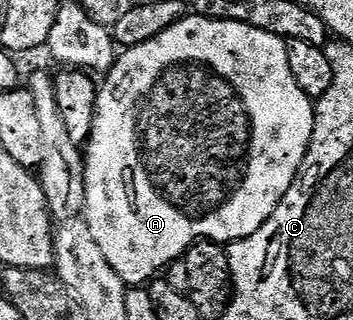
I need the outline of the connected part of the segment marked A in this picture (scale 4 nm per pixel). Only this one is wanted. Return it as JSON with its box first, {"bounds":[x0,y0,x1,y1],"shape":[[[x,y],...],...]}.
{"bounds":[84,16,315,288],"shape":[[[187,16],[179,20],[176,24],[172,24],[172,28],[160,32],[160,34],[152,40],[148,40],[139,46],[123,49],[121,53],[117,55],[113,68],[109,70],[105,78],[106,83],[104,83],[103,86],[101,83],[101,85],[97,87],[98,103],[94,105],[94,123],[90,129],[90,137],[84,146],[84,149],[86,149],[86,172],[84,168],[84,180],[86,176],[86,211],[84,211],[84,217],[88,228],[92,232],[92,240],[96,240],[96,244],[100,244],[100,252],[104,252],[104,260],[108,260],[108,264],[112,264],[112,268],[122,277],[127,287],[138,288],[143,284],[149,283],[155,276],[161,275],[171,262],[179,261],[179,259],[185,255],[186,251],[196,242],[203,240],[209,240],[219,244],[238,242],[242,238],[252,236],[252,232],[256,232],[270,219],[272,212],[280,204],[280,200],[286,195],[288,188],[294,183],[294,178],[298,174],[304,156],[310,147],[310,140],[312,138],[312,132],[314,131],[315,103],[296,84],[296,80],[292,76],[292,68],[288,68],[288,52],[286,51],[286,42],[283,41],[283,39],[272,36],[268,32],[260,32],[260,28],[252,28],[243,22],[225,22],[224,20],[216,20],[215,18]]]}

